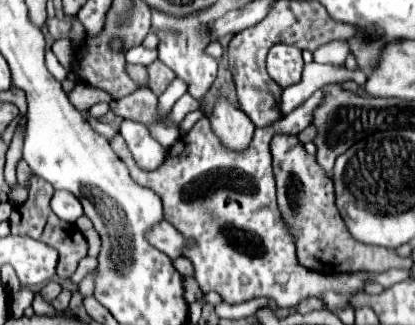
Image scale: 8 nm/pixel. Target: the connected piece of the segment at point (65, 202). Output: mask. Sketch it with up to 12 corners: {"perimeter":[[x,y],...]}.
{"perimeter":[[55,191],[51,209],[59,219],[75,223],[83,215],[79,199]]}

